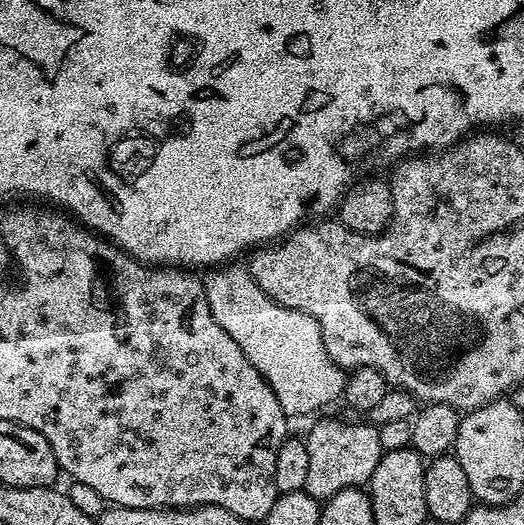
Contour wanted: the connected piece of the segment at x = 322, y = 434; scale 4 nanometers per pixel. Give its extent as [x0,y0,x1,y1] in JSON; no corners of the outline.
[304,420,382,502]

